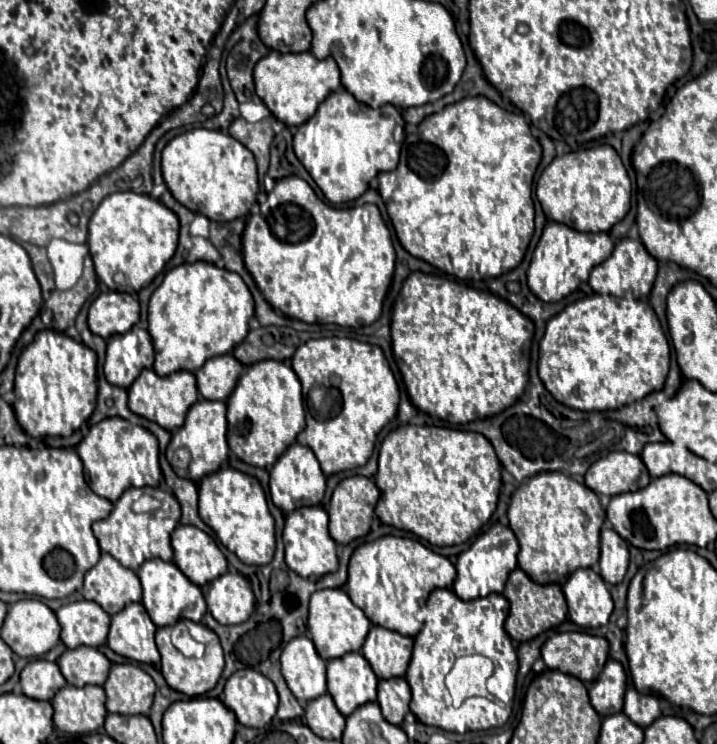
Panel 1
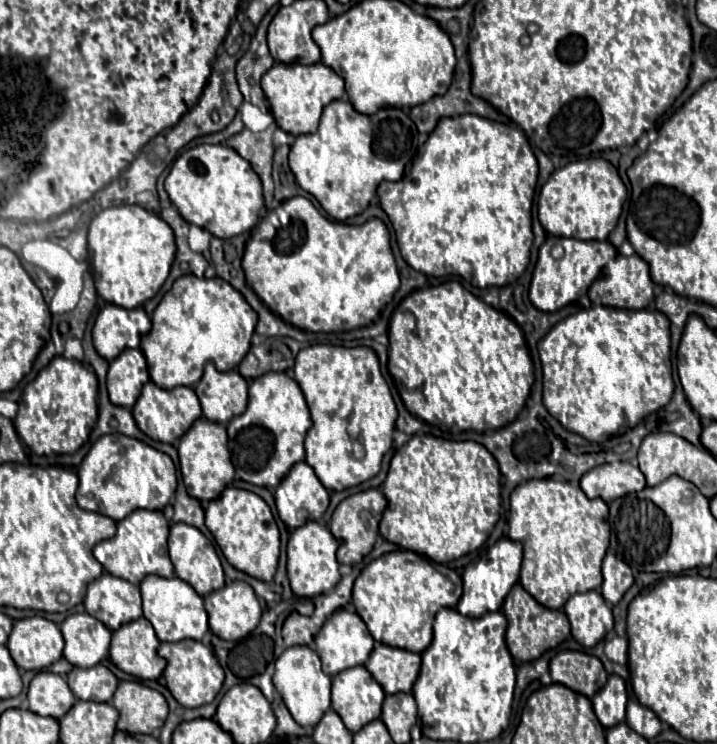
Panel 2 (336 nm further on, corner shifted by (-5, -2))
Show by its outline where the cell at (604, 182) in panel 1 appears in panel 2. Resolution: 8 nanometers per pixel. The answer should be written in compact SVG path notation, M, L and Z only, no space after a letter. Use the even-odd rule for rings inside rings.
M584 159L584 161L574 161L568 163L566 167L556 169L548 183L542 187L540 191L540 199L538 199L538 217L542 227L550 233L550 235L562 235L562 237L574 237L574 239L598 239L598 241L606 241L608 233L616 227L618 217L622 213L622 205L626 199L628 191L626 185L622 183L616 167L612 163L608 163L606 159Z

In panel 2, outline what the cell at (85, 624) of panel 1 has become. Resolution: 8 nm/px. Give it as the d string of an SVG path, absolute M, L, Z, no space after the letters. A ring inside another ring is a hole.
M74 613L74 615L64 619L60 629L62 629L64 643L66 643L64 645L64 657L72 665L76 665L76 667L94 667L96 663L100 663L102 659L108 657L112 631L104 623L100 623L96 617L92 617L88 613Z

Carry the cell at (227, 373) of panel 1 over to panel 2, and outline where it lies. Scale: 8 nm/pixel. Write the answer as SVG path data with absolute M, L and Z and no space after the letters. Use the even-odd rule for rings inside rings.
M208 365L202 379L194 387L202 413L206 419L216 421L216 423L228 423L234 415L240 415L246 409L248 403L248 382L238 371L216 371L214 365Z

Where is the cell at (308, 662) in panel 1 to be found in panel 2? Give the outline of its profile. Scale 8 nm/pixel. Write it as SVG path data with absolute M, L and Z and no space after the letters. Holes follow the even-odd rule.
M306 645L290 647L278 657L274 685L276 685L276 691L280 693L284 705L292 713L292 717L302 727L306 727L306 725L314 727L314 723L318 723L318 719L330 709L330 677L322 671L318 653Z

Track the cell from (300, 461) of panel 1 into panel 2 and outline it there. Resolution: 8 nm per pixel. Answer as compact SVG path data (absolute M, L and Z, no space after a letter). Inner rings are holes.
M300 461L280 481L274 499L280 519L290 529L296 529L306 521L318 521L328 509L330 495L314 475L314 469Z

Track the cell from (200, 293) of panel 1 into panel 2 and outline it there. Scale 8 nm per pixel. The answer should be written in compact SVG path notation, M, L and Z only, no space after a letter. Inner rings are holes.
M196 275L180 277L172 289L162 297L154 315L152 315L152 331L142 337L140 351L146 355L150 379L162 389L174 389L178 385L192 387L204 373L206 363L214 363L218 371L230 371L238 367L250 349L250 339L258 321L258 313L248 305L246 297L226 283L220 277L200 279Z

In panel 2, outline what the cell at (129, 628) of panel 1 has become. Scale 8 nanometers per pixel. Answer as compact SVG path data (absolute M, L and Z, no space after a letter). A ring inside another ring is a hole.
M146 617L124 623L112 633L110 659L128 675L142 681L158 679L166 667L166 659L158 655L160 639Z

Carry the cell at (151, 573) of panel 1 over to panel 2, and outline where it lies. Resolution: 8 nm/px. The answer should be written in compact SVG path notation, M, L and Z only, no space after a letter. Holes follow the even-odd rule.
M148 575L140 583L140 593L144 601L144 617L152 623L160 641L200 641L202 635L208 631L208 615L204 609L204 601L186 581L178 577L166 579L158 575Z

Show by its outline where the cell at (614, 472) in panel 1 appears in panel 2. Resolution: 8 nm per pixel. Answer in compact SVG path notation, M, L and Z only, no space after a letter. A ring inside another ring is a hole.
M616 461L590 469L582 477L580 487L588 499L600 497L610 503L626 493L642 491L646 487L646 479L642 471L628 461Z

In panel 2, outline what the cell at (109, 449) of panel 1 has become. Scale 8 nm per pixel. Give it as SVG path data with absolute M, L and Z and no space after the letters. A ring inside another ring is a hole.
M122 433L102 435L80 463L78 477L78 505L108 515L114 521L124 519L134 509L164 509L176 491L176 467L172 459L148 443Z

